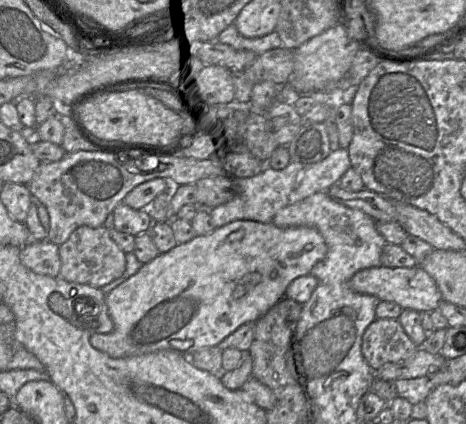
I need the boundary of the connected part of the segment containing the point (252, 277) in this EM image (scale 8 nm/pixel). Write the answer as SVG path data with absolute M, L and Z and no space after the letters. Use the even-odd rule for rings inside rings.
M237 220L216 228L211 234L196 236L191 241L177 244L165 253L160 253L148 263L142 264L140 269L127 280L116 286L106 294L106 304L109 316L113 322L113 330L109 333L95 333L90 338L91 345L110 357L122 358L131 355L141 355L157 351L173 351L187 358L192 353L206 347L217 346L226 337L231 335L241 325L256 322L270 308L285 297L287 287L296 278L310 274L312 268L327 254L327 245L320 232L308 226L277 227L273 223L261 223L251 220Z

